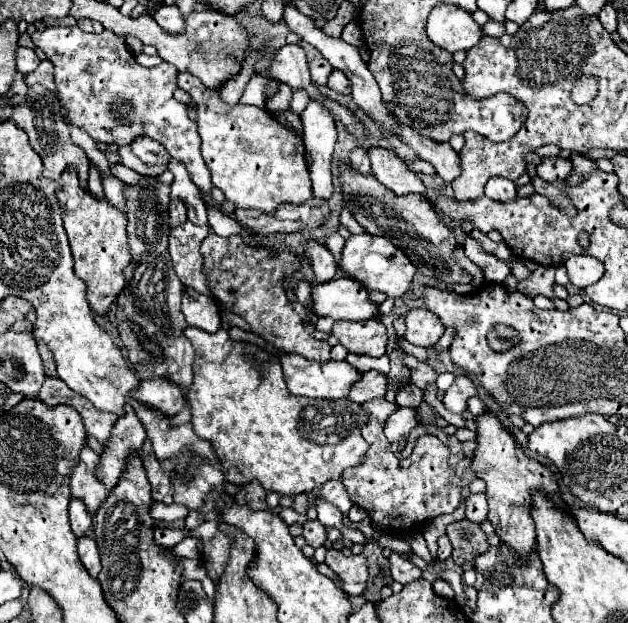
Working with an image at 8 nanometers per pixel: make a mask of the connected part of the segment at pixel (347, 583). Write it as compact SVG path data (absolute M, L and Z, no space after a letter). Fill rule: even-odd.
M328 550L326 566L340 578L342 590L348 596L358 596L366 588L368 580L368 562L362 554L344 556L340 550Z

